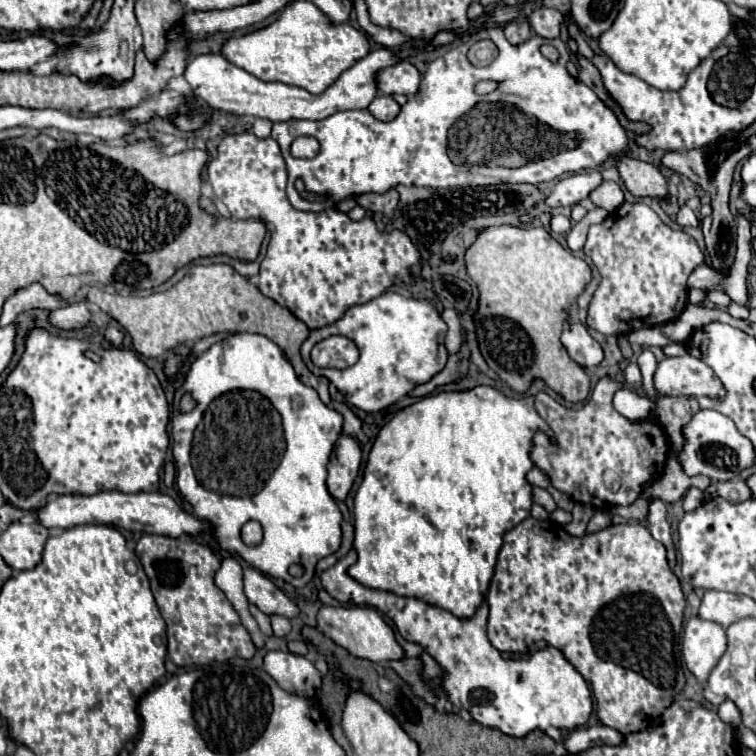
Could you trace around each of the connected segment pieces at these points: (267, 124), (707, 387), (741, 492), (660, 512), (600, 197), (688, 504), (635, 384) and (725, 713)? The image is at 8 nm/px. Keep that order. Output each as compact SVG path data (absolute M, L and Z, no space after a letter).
M255 119L255 123L253 123L253 133L259 139L269 137L271 135L271 129L273 129L273 123L269 119Z
M689 353L683 357L665 357L657 365L653 379L661 395L723 397L723 385L713 369Z
M733 479L733 481L717 481L711 483L709 489L705 491L705 497L725 497L727 501L739 503L739 501L747 501L753 497L751 489L747 487L747 483L743 479Z
M653 497L649 501L649 513L647 513L649 531L657 541L661 541L667 547L667 551L669 551L667 559L669 559L669 565L673 567L675 565L675 551L673 551L673 543L671 543L671 527L669 527L667 515L669 515L669 505L663 499Z
M603 181L603 185L599 189L595 189L595 193L591 193L589 199L597 207L603 207L609 213L613 213L623 203L623 189L613 181Z
M690 487L686 492L682 505L685 512L693 511L704 501L703 492L695 487Z
M635 361L625 367L625 371L623 371L623 381L625 381L625 385L629 385L629 389L633 389L633 391L641 387L641 371L639 371L639 365L637 365Z
M731 699L723 701L723 703L719 705L717 713L719 713L719 717L721 717L723 721L731 721L733 727L739 727L739 709L735 707L735 703L733 703Z

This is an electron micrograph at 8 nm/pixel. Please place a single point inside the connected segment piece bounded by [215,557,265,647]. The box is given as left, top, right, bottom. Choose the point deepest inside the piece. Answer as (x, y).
(228, 578)

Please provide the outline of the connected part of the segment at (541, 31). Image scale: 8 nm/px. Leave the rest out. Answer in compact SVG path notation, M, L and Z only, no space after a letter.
M539 7L529 15L529 23L533 31L545 39L559 37L561 21L563 21L563 15L557 9L549 9L549 7Z

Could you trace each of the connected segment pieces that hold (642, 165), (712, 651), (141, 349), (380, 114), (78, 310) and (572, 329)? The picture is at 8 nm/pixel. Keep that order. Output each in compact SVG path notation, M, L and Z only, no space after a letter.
M617 155L617 169L621 179L625 181L625 187L633 193L633 195L651 195L651 197L667 197L667 185L665 185L665 177L661 175L661 171L645 161L633 159L631 155Z
M691 617L683 635L683 659L687 669L705 683L719 657L725 653L727 633L725 627L715 621Z
M227 263L193 265L177 285L163 293L151 293L147 297L123 297L91 287L87 301L95 303L113 319L117 319L133 337L135 351L143 357L161 357L181 343L193 343L213 333L261 333L283 349L283 353L295 367L297 377L305 385L311 385L319 393L323 403L331 403L329 387L321 385L321 379L305 367L299 355L299 347L307 339L309 327L299 321L287 307L281 307L273 299L265 297L253 283L249 283L249 279L239 275Z
M377 95L373 101L371 101L371 105L369 105L369 111L379 119L379 121L391 121L391 119L395 119L397 117L397 113L399 113L399 103L393 99L393 97L389 97L389 95Z
M85 299L73 301L69 307L63 309L55 309L49 315L49 321L61 329L75 329L75 327L83 327L85 319L89 319L89 309L85 305Z
M569 317L567 321L569 321L569 329L563 331L561 343L565 345L567 353L571 355L571 359L575 363L579 363L579 365L583 365L587 369L593 369L603 359L601 345L589 335L585 323L575 321L573 317Z

